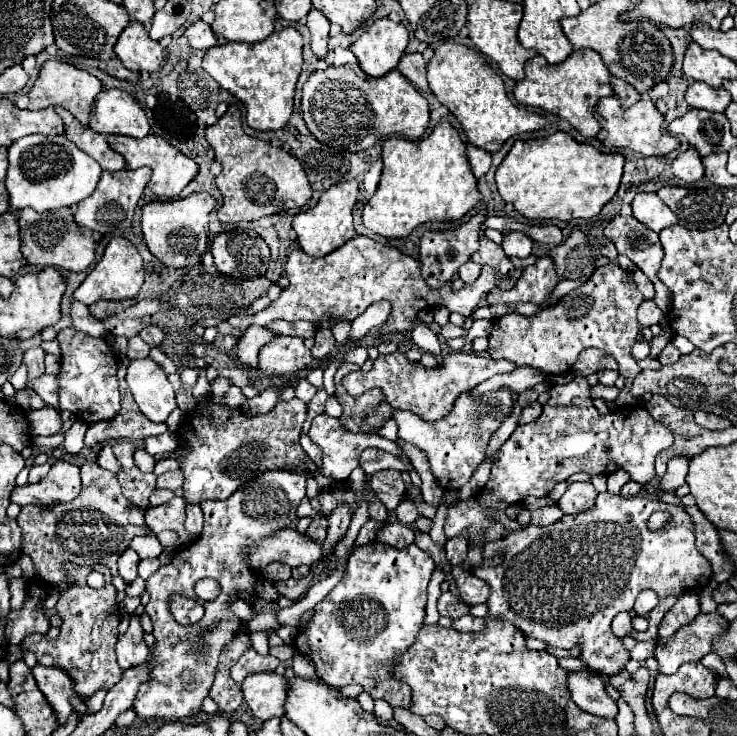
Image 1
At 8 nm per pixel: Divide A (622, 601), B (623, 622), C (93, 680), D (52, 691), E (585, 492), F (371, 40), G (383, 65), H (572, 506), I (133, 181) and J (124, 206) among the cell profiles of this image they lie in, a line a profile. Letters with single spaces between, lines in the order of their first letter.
A
B
C
D
E H
F G
I J

